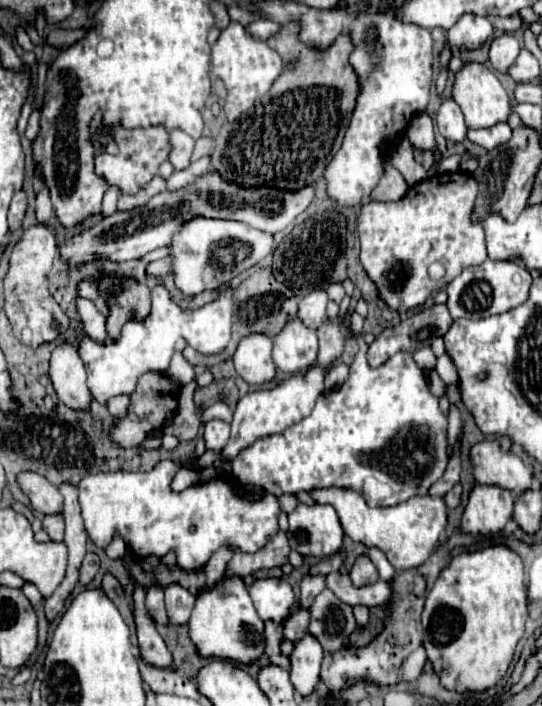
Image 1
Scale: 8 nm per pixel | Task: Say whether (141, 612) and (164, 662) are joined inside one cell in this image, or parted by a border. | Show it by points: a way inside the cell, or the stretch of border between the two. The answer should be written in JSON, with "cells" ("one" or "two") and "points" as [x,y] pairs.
{"cells":"one","points":[[164,661]]}

